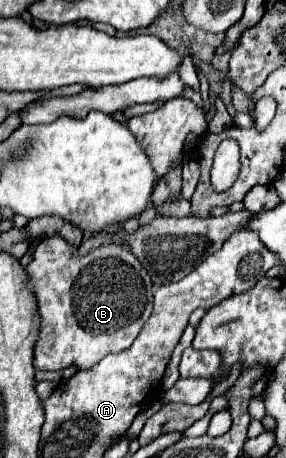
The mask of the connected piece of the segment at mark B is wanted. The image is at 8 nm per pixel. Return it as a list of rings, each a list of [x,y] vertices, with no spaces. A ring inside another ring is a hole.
[[[47,237],[37,245],[33,261],[25,267],[27,287],[31,289],[37,301],[37,311],[41,317],[39,337],[35,343],[37,359],[33,363],[43,371],[59,371],[69,365],[77,365],[79,369],[89,369],[107,353],[117,353],[127,349],[133,343],[133,339],[139,335],[141,327],[145,325],[153,309],[151,277],[127,245],[107,243],[79,259],[75,253],[77,249],[73,249],[65,239]]]

